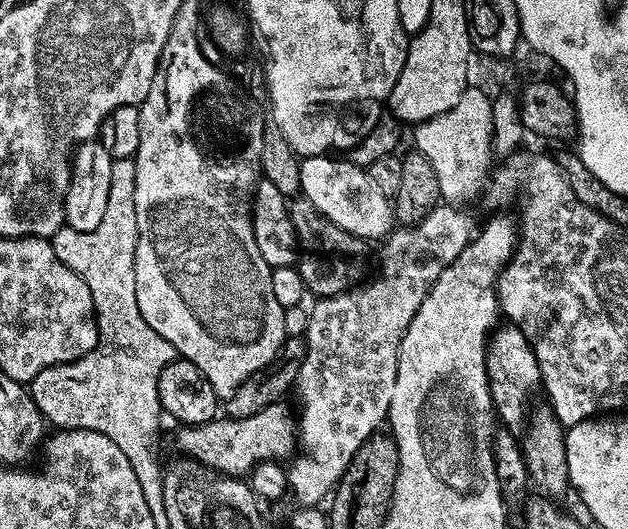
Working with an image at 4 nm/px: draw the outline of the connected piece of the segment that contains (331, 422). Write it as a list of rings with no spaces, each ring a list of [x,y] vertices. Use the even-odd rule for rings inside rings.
[[[438,204],[413,225],[398,225],[384,237],[380,243],[381,259],[377,262],[378,278],[370,282],[362,281],[339,294],[321,296],[314,301],[317,303],[303,331],[305,359],[301,362],[295,383],[295,395],[301,401],[301,418],[299,414],[297,430],[299,444],[305,448],[305,454],[298,453],[288,463],[290,466],[287,466],[287,486],[291,494],[293,490],[300,505],[317,506],[324,503],[337,489],[337,481],[351,464],[357,449],[372,434],[382,429],[389,417],[391,392],[395,392],[397,356],[405,329],[419,310],[419,304],[423,304],[427,292],[431,292],[435,280],[439,280],[443,268],[450,266],[455,256],[463,252],[474,234],[473,218],[465,208]]]

